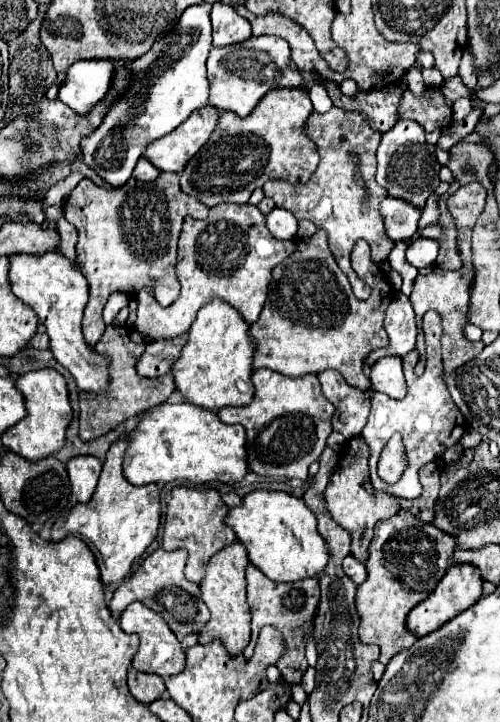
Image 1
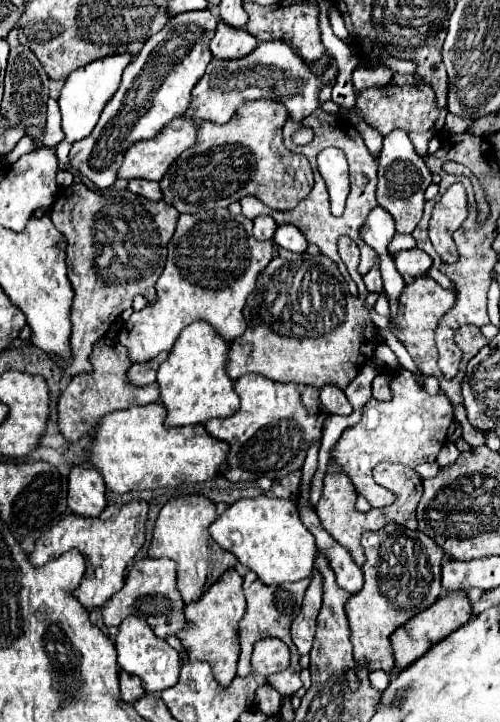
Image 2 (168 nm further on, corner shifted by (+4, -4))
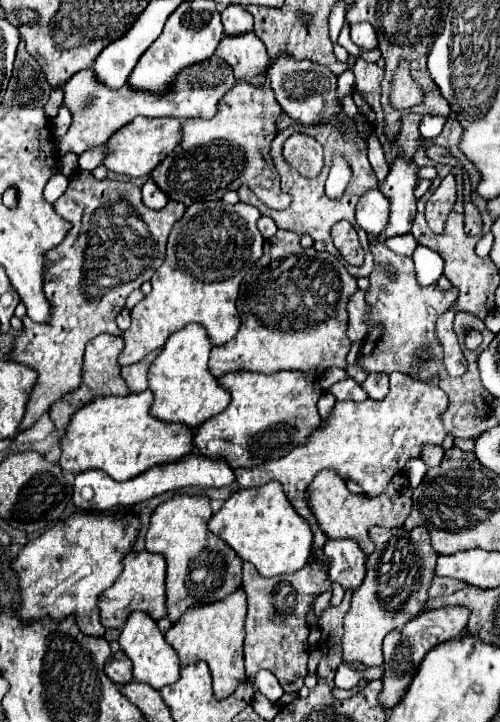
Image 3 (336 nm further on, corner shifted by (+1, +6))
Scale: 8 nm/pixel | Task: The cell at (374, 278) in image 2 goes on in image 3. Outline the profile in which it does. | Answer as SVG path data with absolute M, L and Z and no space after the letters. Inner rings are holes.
M398 157L386 181L380 185L380 191L390 201L390 217L386 229L376 241L410 233L416 215L416 197L414 197L414 187L418 183L416 171L418 167L414 163L406 163L402 157Z

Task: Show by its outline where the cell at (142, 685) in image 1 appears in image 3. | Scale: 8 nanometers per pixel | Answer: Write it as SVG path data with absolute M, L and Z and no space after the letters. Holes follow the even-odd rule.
M122 651L112 653L112 661L106 663L106 675L116 683L116 685L126 685L132 681L132 661Z

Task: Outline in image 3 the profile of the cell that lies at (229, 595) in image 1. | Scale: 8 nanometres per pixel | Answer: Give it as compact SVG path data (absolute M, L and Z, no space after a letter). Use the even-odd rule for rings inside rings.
M242 589L232 593L222 601L216 601L206 607L194 607L184 613L184 617L166 631L166 643L174 647L180 657L180 665L190 665L196 661L206 661L214 679L214 697L230 697L238 685L248 681L244 671L242 641L244 641L244 619L246 619L246 595Z

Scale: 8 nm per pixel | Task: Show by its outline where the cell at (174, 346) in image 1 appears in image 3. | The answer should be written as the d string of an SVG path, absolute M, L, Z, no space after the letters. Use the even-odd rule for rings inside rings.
M152 351L152 353L148 353L142 361L120 369L120 375L124 377L124 381L126 381L128 389L130 389L130 393L140 393L140 391L148 389L146 373L148 373L148 367L152 365L152 361L154 361L156 357L158 357L158 351Z

